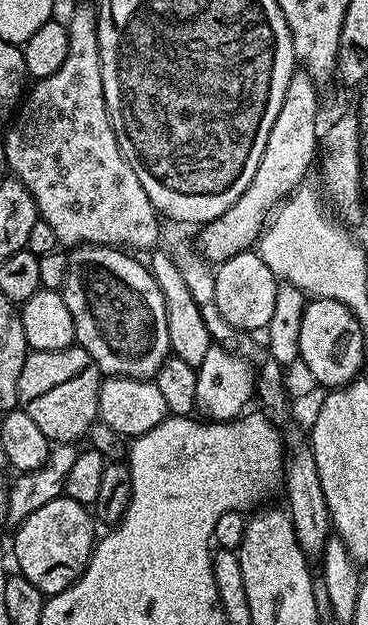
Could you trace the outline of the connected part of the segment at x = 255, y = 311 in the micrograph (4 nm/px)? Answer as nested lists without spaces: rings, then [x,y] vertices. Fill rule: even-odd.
[[[254,249],[243,250],[237,256],[227,258],[218,263],[215,270],[215,303],[221,316],[239,330],[266,331],[279,290],[274,272]]]

